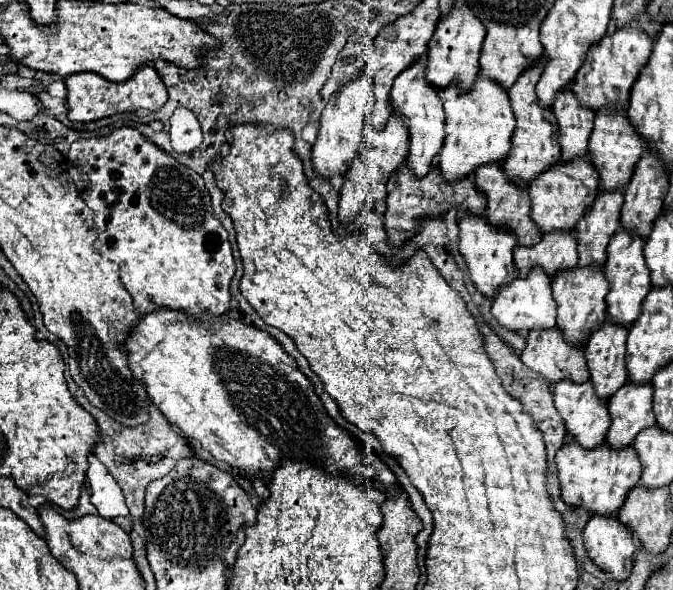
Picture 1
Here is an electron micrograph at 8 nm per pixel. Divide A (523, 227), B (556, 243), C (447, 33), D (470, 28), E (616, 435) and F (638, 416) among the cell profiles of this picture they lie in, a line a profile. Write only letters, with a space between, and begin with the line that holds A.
A
B
C D
E F

